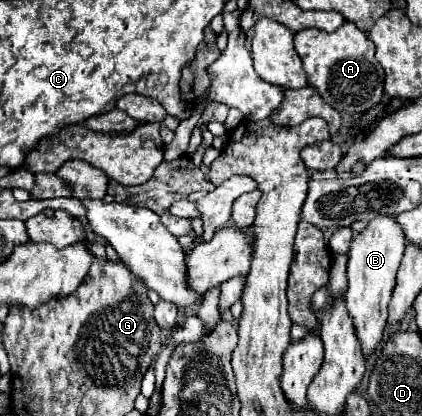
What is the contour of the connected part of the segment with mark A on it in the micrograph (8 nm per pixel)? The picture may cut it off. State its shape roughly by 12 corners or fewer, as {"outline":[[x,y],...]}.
{"outline":[[353,22],[295,34],[309,84],[341,114],[383,100],[375,46]]}

